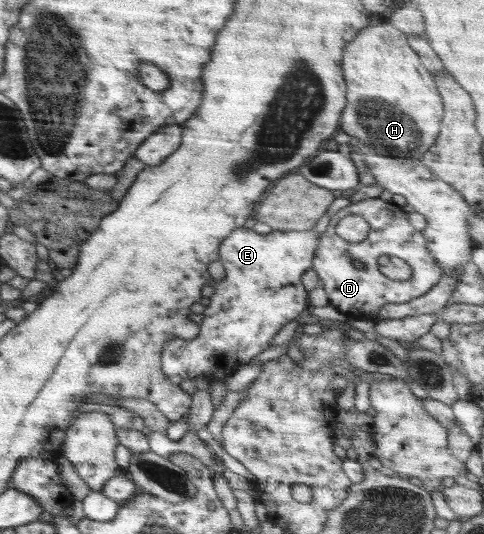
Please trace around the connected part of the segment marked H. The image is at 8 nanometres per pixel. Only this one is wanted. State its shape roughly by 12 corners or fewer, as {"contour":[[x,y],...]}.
{"contour":[[390,23],[345,45],[339,131],[419,162],[443,104]]}

